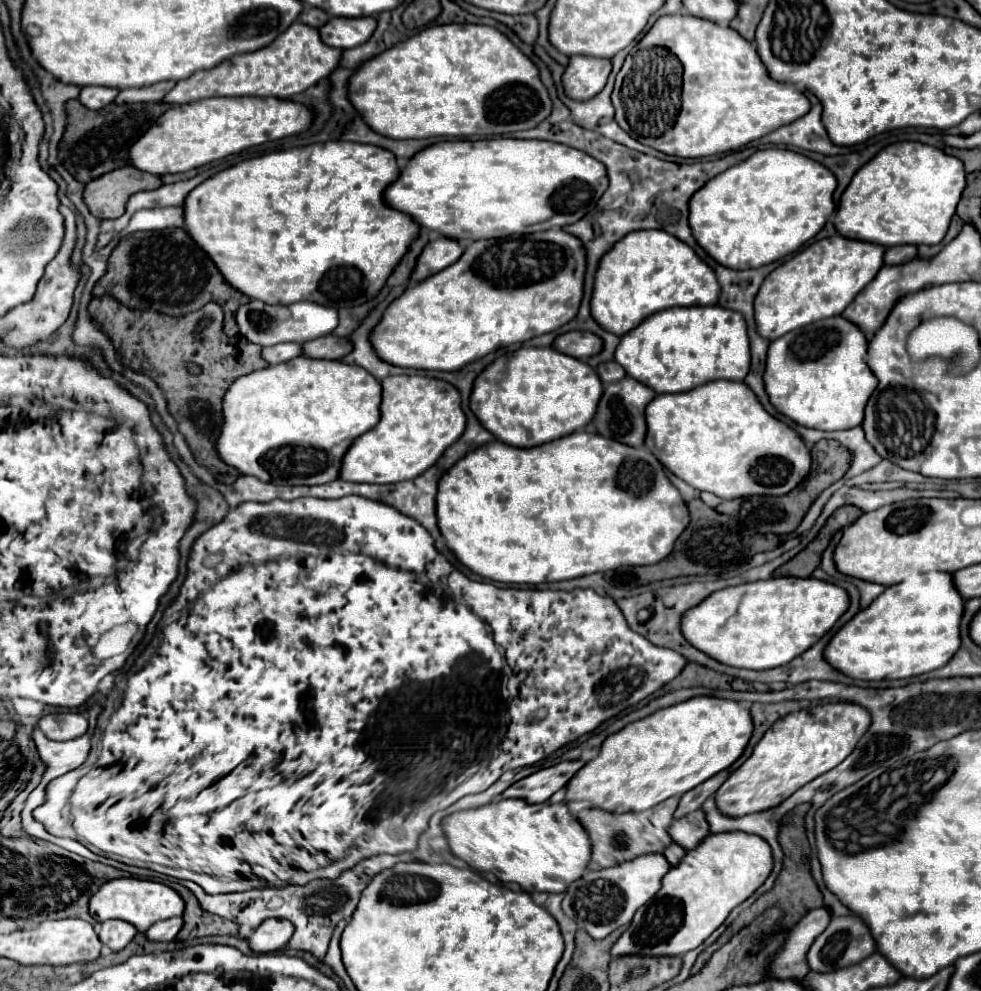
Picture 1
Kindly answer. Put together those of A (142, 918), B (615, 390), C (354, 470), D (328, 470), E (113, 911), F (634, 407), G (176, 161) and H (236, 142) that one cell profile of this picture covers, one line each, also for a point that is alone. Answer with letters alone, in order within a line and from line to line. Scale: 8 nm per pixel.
A E
B F
C
D
G H

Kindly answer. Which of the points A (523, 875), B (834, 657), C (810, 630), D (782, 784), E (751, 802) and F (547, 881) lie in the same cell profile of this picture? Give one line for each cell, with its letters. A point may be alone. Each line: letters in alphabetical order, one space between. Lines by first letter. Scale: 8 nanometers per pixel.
A F
B
C
D E

